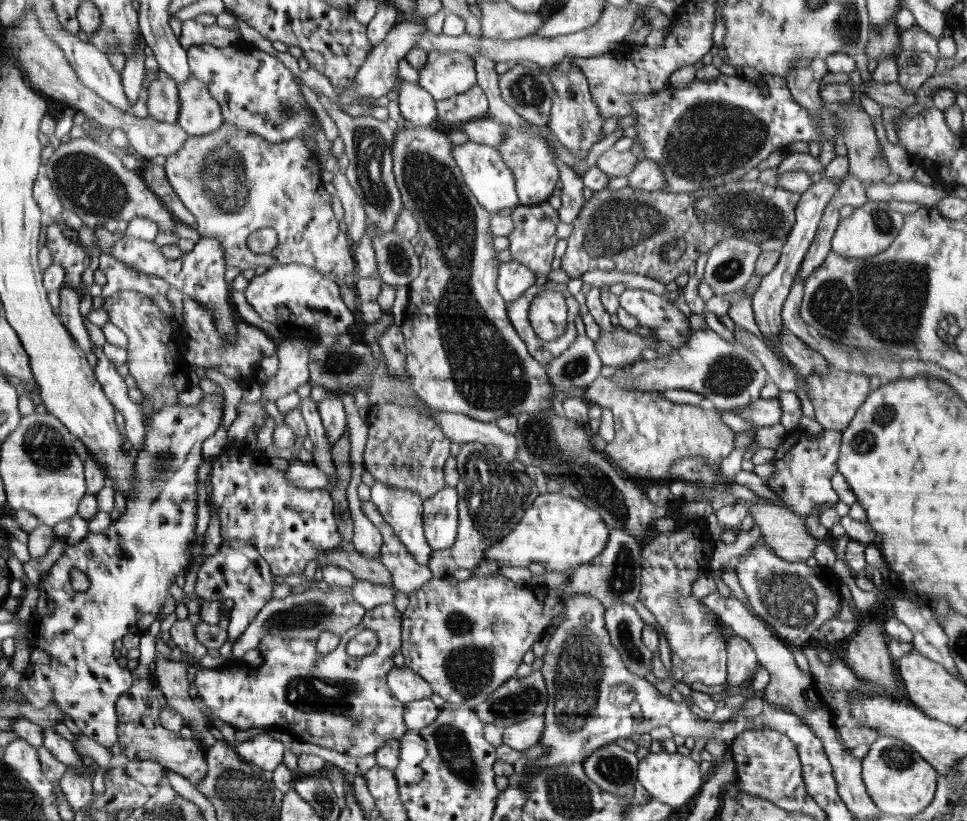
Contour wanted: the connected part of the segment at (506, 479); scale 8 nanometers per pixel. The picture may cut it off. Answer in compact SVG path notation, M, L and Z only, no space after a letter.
M484 443L463 444L456 460L460 475L459 483L455 486L459 494L457 537L450 548L435 550L431 554L427 566L433 578L446 578L458 568L474 570L484 560L483 552L487 552L490 545L504 540L516 528L518 521L525 516L525 510L539 495L530 476L526 476L524 471L518 472L512 464L504 464L502 468L502 458L492 456L484 448Z

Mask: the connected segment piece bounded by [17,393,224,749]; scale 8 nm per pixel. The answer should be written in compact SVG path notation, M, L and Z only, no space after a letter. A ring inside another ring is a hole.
M204 393L198 406L168 406L152 414L143 445L134 456L133 489L127 498L125 512L104 532L88 534L78 544L65 547L64 554L37 585L38 604L26 629L31 654L28 667L22 672L17 694L28 698L28 702L36 708L56 705L63 714L70 716L82 733L108 749L120 738L117 702L132 686L132 676L118 662L110 660L110 652L114 650L114 642L128 632L148 632L148 628L152 628L152 622L166 602L170 584L178 576L185 576L190 564L188 548L196 532L202 442L222 424L222 400L224 398L218 393ZM73 568L89 577L90 586L83 594L72 585Z

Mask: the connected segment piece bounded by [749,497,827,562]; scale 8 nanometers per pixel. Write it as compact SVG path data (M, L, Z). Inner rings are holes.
M760 498L756 504L750 503L749 512L758 524L764 542L785 561L805 561L813 556L820 542L827 540L811 535L799 514Z

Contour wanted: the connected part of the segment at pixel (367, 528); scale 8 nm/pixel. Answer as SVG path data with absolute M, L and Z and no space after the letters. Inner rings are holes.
M352 477L346 488L349 511L353 518L353 539L355 549L367 559L378 559L379 552L383 543L383 536L379 528L364 514L361 509L361 501L358 499L357 487L360 480Z

